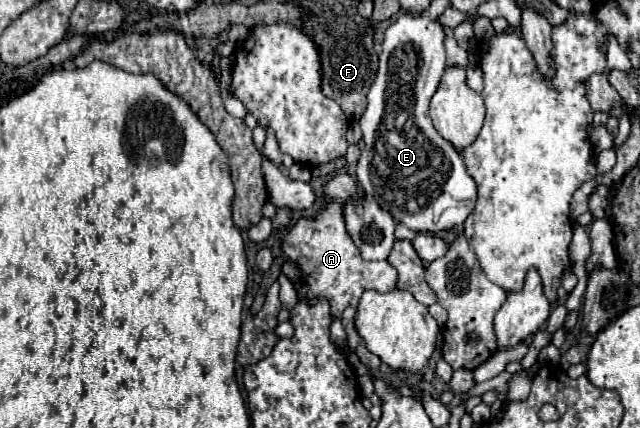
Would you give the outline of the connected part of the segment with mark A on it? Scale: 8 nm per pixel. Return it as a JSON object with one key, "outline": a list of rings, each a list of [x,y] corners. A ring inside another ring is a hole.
{"outline":[[[347,173],[337,175],[325,185],[327,207],[315,219],[299,219],[283,237],[285,255],[299,265],[303,281],[309,285],[309,297],[327,297],[333,317],[339,317],[345,307],[357,307],[361,293],[367,289],[387,293],[395,289],[397,271],[387,261],[365,261],[345,231],[341,205],[361,193],[355,179]]]}

